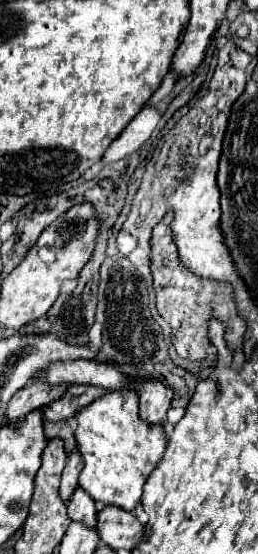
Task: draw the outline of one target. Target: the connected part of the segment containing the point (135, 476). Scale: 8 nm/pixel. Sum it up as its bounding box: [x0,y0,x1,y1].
[74,391,164,511]

